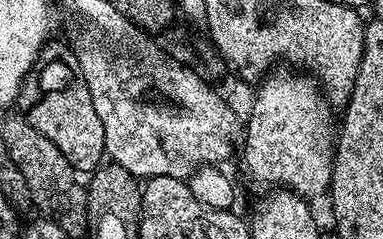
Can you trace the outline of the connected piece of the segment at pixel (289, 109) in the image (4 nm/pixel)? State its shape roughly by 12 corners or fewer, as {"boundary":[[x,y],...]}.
{"boundary":[[310,73],[258,86],[243,157],[304,199],[331,187],[333,109]]}

